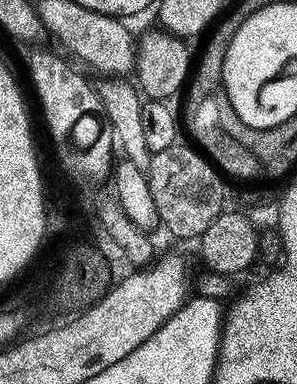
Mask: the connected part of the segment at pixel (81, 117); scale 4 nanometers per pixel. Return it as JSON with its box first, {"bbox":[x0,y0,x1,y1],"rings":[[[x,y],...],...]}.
{"bbox":[29,51,115,167],"rings":[[[37,51],[29,59],[31,81],[38,99],[41,100],[47,127],[51,130],[51,135],[57,143],[65,141],[71,136],[74,151],[69,155],[73,159],[87,159],[87,155],[91,155],[91,151],[95,151],[95,146],[99,147],[99,143],[107,143],[107,164],[113,167],[115,163],[114,134],[110,128],[105,127],[101,119],[100,122],[93,116],[87,115],[95,109],[98,110],[100,98],[90,83],[75,71],[73,67],[75,65],[62,54],[59,55],[51,51]]]}

